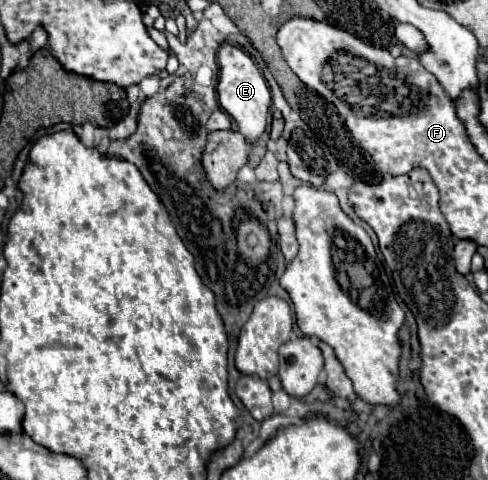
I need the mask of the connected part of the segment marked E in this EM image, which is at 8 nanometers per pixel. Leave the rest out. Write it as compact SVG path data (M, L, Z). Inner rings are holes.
M224 44L218 50L218 68L220 68L220 78L218 78L218 102L222 110L234 118L238 132L246 138L248 144L256 142L260 134L266 130L266 116L272 106L272 94L270 88L260 72L260 68L254 64L254 60L238 46Z

